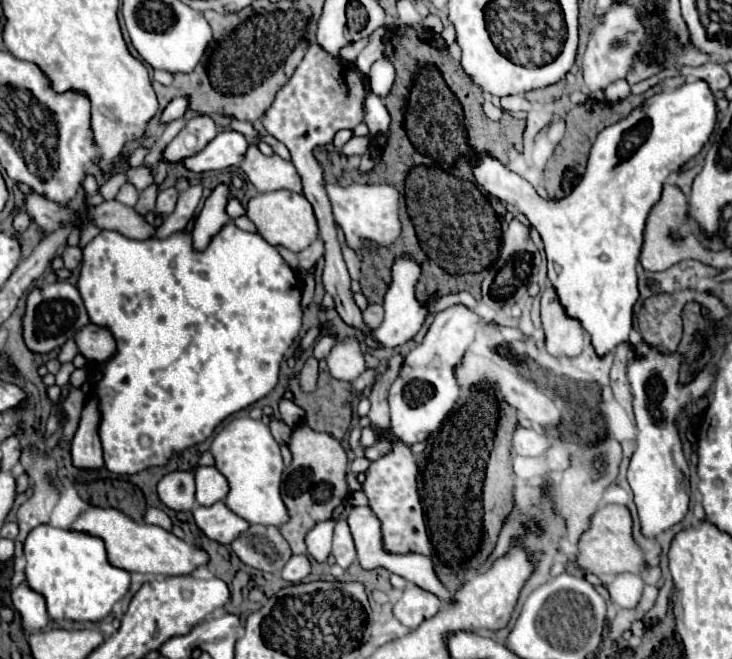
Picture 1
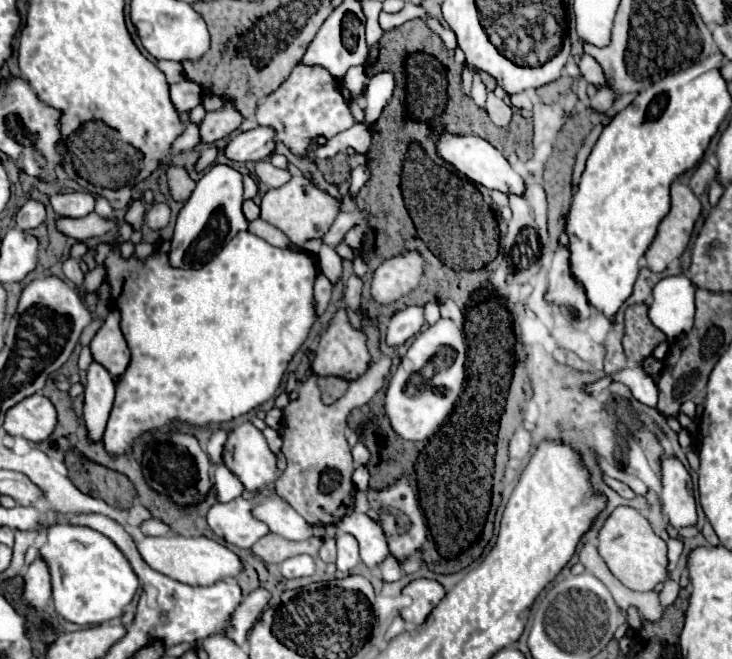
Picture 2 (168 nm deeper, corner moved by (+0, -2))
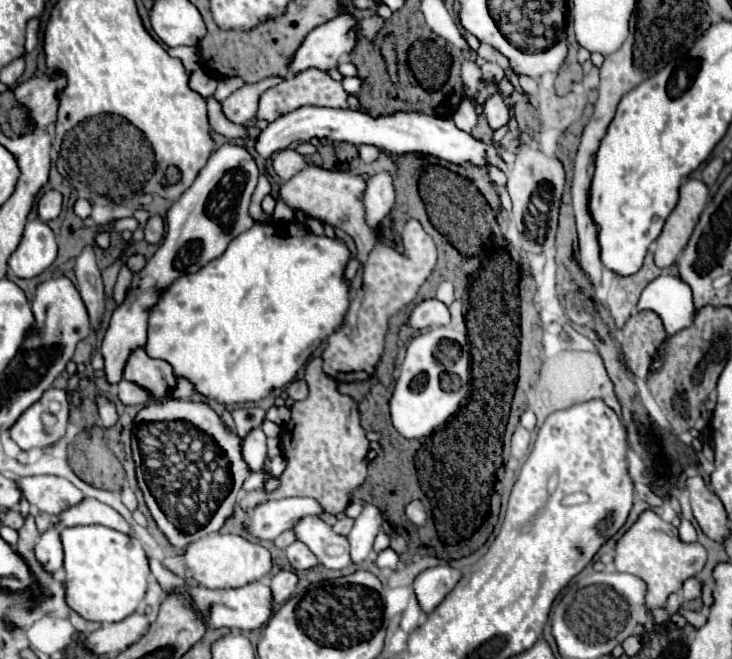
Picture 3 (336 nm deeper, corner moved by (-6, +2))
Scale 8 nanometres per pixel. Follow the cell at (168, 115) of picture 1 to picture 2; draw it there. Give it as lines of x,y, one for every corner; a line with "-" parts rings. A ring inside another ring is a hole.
182,80
178,84
172,84
170,86
170,96
172,96
172,102
176,106
178,112
186,114
188,110
196,108
200,102
202,102
202,88
188,82
188,80

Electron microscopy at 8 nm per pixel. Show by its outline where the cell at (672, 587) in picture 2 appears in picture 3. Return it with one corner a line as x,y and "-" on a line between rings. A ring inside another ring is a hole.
688,578
682,588
680,588
680,594
684,596
684,600
694,600
700,596
700,582
696,578

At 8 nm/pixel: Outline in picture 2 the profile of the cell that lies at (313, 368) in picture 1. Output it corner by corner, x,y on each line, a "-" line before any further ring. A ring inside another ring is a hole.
382,356
378,362
370,364
364,376
352,380
348,392
332,406
322,404
316,374
312,374
302,382
298,398
282,410
284,426
280,434
284,440
282,454
286,456
286,470
278,478
278,496
284,498
298,514
302,514
308,524
336,524
342,516
352,510
354,460
344,436
346,420
354,406
364,406
372,400
372,396
384,386
384,378
388,376
388,372
390,358

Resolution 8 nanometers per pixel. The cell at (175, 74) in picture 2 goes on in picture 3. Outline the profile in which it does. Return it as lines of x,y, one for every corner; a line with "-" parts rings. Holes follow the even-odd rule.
178,46
178,48
168,48
168,54
182,60
186,72
194,72
196,68
200,68
200,52
198,52
198,48

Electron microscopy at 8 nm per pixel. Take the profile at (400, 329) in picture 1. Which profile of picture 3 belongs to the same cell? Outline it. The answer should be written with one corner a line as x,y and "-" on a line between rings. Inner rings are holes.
436,298
420,302
408,318
408,326
412,330
422,330
422,328
428,328
428,326
446,326
448,322
450,322
450,312

